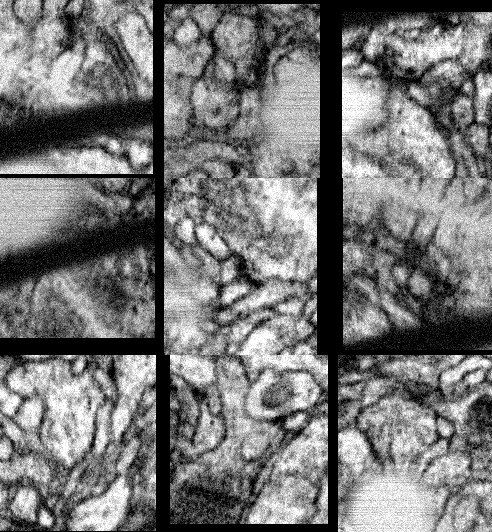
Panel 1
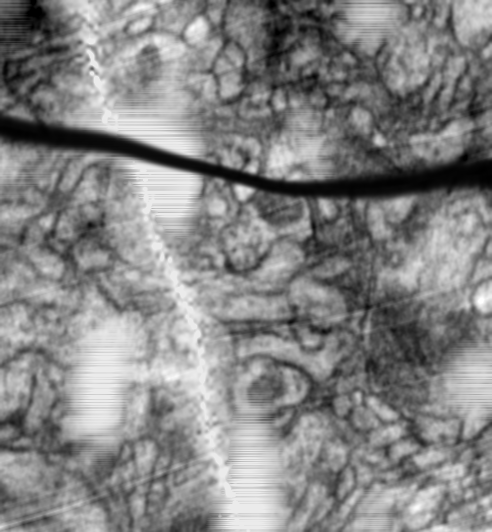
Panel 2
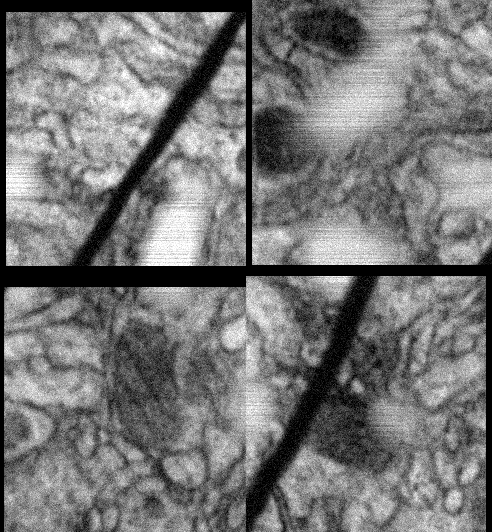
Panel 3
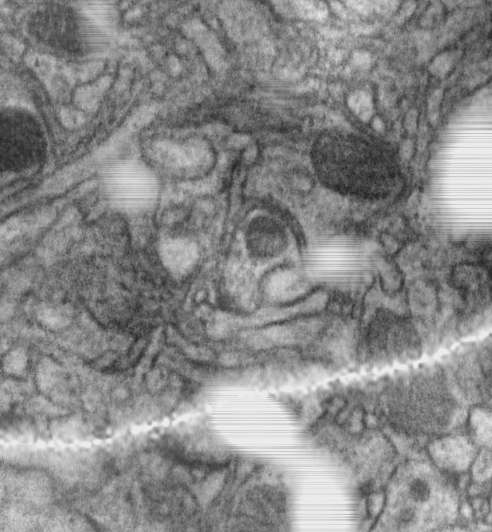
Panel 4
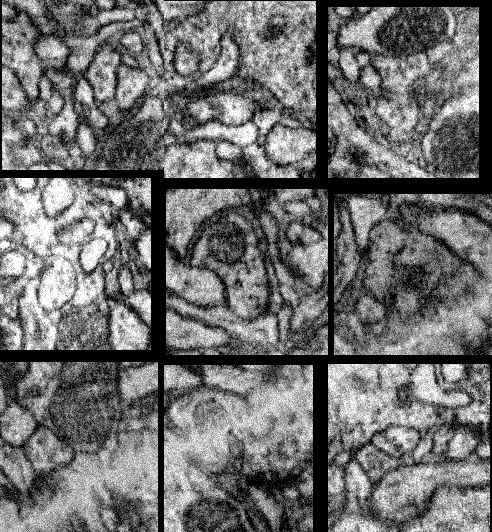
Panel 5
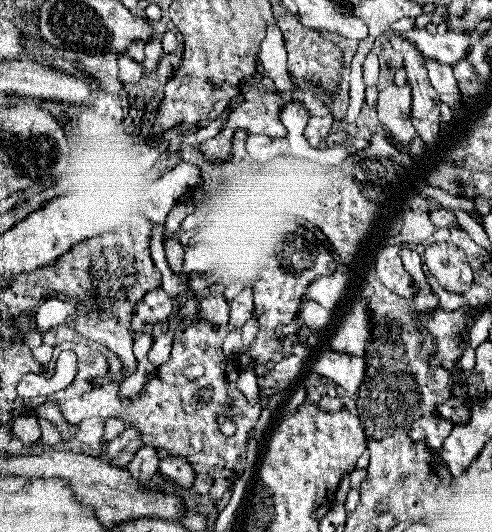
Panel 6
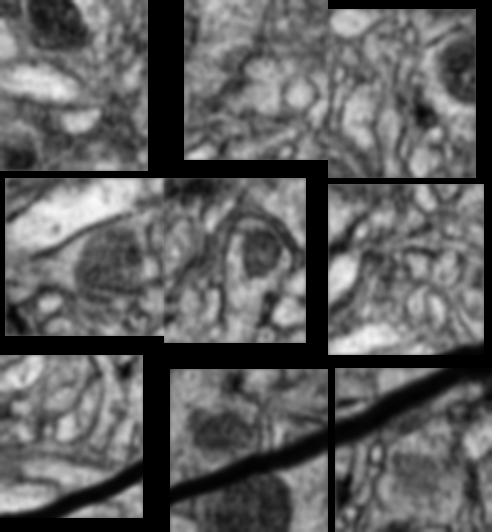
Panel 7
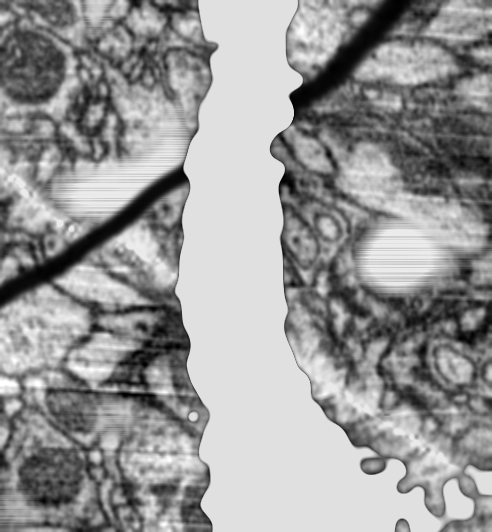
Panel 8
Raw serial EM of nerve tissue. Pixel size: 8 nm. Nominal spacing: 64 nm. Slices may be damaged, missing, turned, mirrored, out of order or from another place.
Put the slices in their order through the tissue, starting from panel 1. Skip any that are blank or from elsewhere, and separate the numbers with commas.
1, 2, 3, 4, 5, 6, 7, 8

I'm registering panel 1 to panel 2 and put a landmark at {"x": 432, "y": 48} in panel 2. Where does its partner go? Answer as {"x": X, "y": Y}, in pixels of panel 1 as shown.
{"x": 96, "y": 404}

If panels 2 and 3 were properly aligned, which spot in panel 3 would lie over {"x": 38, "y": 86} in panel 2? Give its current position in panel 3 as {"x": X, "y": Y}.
{"x": 293, "y": 49}

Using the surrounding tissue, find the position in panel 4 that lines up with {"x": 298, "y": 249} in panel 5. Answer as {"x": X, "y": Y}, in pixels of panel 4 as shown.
{"x": 192, "y": 245}

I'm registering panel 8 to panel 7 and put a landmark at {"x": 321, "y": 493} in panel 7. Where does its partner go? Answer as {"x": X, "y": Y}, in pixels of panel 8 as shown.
{"x": 152, "y": 493}

